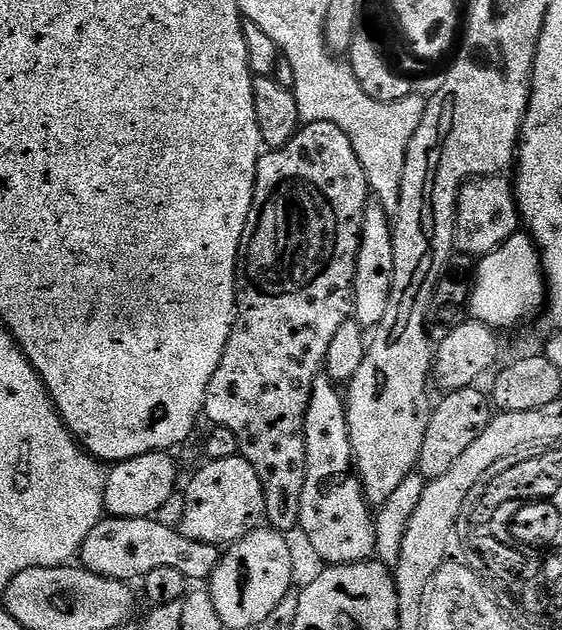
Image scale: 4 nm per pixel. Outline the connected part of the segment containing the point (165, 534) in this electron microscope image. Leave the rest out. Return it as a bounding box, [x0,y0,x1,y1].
[81,516,221,584]

